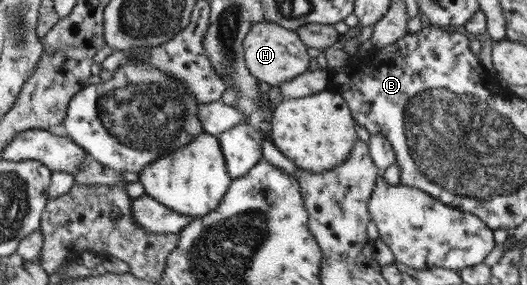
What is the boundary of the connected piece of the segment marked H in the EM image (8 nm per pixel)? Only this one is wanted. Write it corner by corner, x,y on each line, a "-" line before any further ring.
261,20
253,23
243,37
242,47
245,66
258,82
265,82
270,86
280,85
307,72
310,57
306,46
295,31
284,29
274,22

